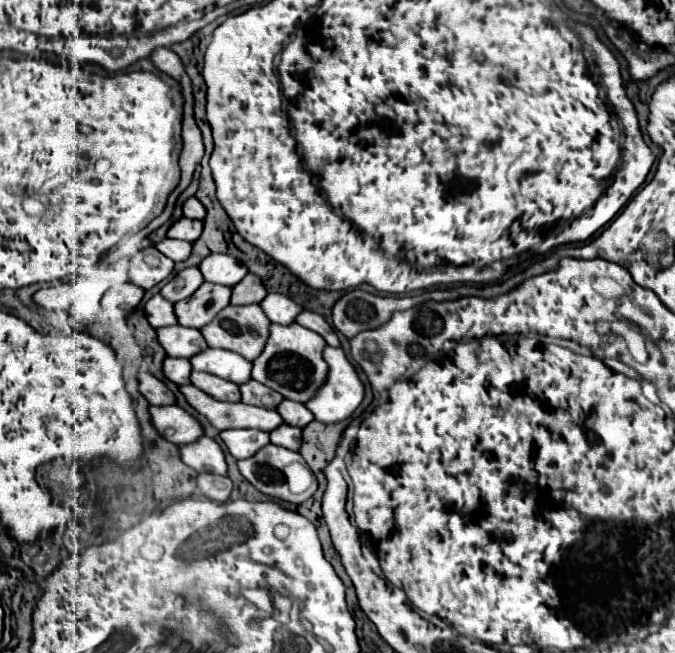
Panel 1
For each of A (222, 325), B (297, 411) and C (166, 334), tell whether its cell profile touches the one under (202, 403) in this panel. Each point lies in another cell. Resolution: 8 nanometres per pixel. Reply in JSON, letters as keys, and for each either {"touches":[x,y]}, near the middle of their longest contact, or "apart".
{"A":"apart","B":{"touches":[281,415]},"C":"apart"}

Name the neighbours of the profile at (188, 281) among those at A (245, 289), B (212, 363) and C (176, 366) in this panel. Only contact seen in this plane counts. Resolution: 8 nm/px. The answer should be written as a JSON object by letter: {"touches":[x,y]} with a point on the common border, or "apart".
{"A":"apart","B":"apart","C":"apart"}

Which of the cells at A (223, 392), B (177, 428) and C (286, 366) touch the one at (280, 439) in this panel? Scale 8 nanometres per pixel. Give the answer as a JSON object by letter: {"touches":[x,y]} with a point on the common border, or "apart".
{"A":"apart","B":"apart","C":"apart"}

